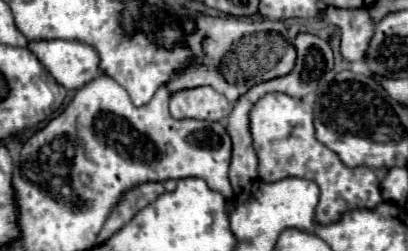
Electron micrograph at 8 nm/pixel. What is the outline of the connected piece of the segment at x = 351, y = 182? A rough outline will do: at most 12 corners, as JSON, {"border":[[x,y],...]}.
{"border":[[268,93],[250,111],[262,181],[320,187],[318,223],[384,201],[374,169],[316,139],[312,105]]}

